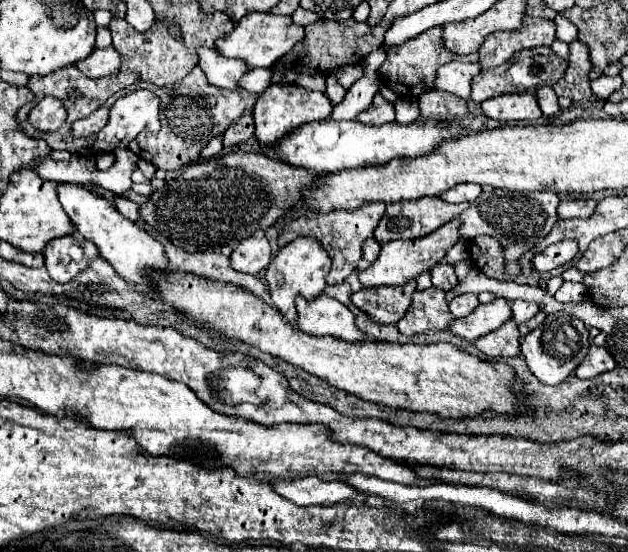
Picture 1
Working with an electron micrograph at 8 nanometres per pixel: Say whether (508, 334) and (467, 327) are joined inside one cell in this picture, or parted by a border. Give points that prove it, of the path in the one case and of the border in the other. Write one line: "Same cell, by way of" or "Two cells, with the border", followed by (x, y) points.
Two cells, with the border (474, 343), (478, 338), (484, 337), (486, 336), (486, 334), (492, 333), (494, 330), (500, 328), (500, 326), (503, 326), (508, 320), (512, 319)

